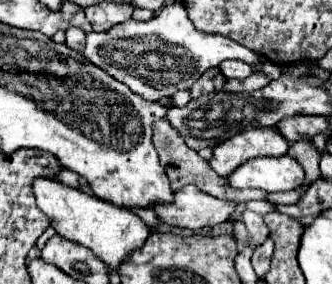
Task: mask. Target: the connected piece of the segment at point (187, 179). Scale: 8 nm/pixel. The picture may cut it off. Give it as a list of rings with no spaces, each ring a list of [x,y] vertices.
[[[158,119],[154,121],[154,135],[152,135],[152,143],[158,151],[158,157],[160,157],[160,163],[172,183],[172,191],[178,191],[182,189],[184,185],[196,185],[198,189],[202,189],[204,193],[210,193],[212,197],[218,197],[218,199],[226,199],[226,201],[236,201],[236,203],[246,203],[250,199],[264,199],[264,191],[254,191],[254,189],[246,189],[246,191],[234,191],[226,181],[224,177],[218,177],[216,171],[208,165],[208,161],[204,161],[198,153],[194,153],[194,149],[190,149],[184,139],[174,133],[174,127],[170,127],[170,123],[166,123],[166,119]]]

